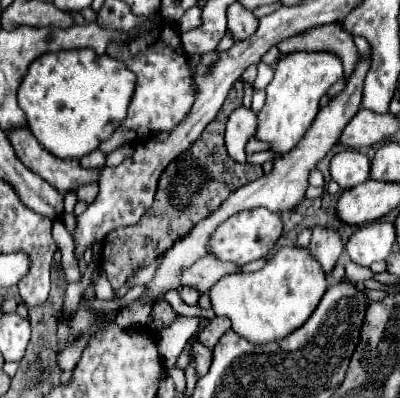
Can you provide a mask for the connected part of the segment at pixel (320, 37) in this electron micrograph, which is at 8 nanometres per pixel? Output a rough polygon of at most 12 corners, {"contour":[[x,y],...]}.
{"contour":[[337,23],[305,29],[277,43],[291,51],[331,51],[345,77],[359,57],[351,33]]}

